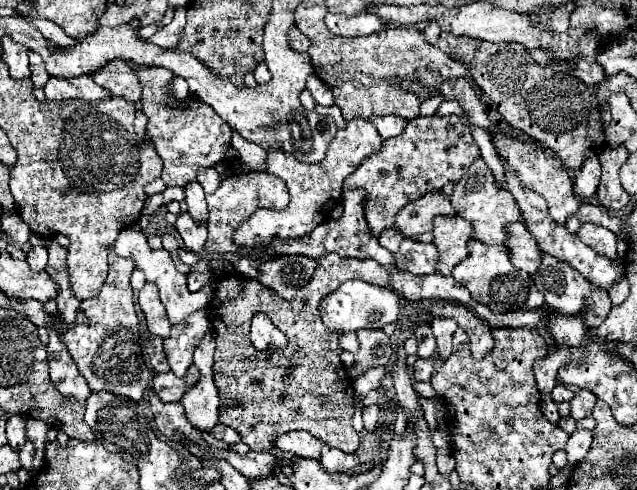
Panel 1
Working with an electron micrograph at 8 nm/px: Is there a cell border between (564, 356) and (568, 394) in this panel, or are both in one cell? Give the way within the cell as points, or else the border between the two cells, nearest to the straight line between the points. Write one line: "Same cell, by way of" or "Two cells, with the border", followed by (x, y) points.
Two cells, with the border (550, 395), (552, 393), (552, 390), (556, 387), (557, 383)

